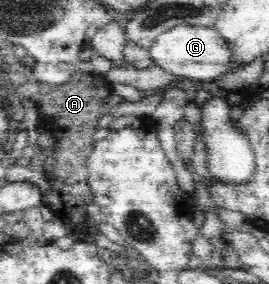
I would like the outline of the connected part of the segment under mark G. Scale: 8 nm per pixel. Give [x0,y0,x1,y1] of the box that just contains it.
[148,25,235,81]

